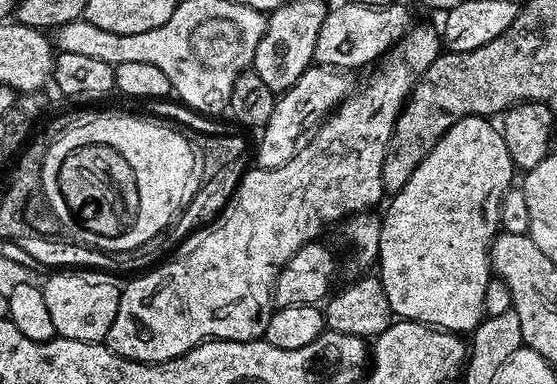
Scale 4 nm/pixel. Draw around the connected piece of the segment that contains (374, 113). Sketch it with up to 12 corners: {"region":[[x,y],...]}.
{"region":[[413,25],[189,254],[121,289],[108,349],[263,338],[290,256],[385,201],[442,39]]}

